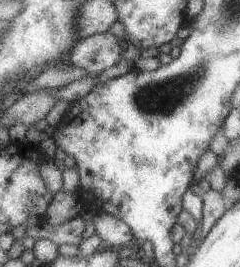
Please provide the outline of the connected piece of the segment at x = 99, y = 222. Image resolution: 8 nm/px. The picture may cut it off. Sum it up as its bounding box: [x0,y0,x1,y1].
[93,212,136,248]

